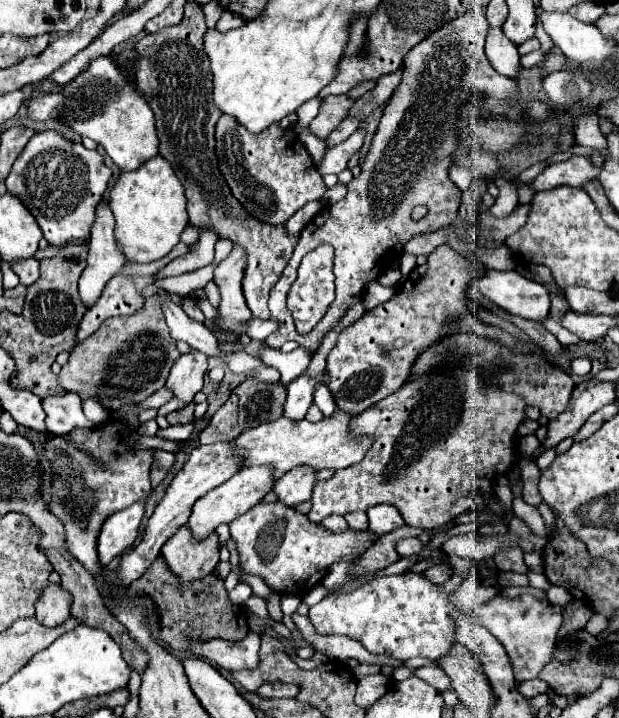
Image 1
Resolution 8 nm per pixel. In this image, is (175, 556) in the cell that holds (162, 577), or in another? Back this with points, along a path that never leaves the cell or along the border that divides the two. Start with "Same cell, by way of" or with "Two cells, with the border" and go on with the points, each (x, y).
Two cells, with the border (160, 556), (163, 558), (165, 565), (172, 570), (175, 577), (182, 584), (192, 583), (213, 574)

